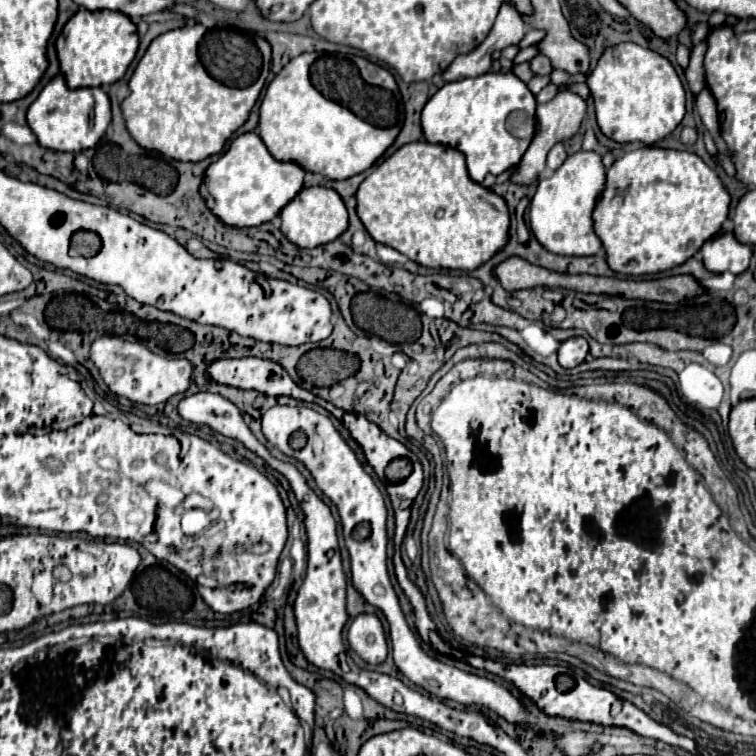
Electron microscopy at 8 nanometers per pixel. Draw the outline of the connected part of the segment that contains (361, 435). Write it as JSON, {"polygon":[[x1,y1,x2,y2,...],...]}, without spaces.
{"polygon":[[357,415,356,421,349,429,351,437,364,449,364,455,378,477,384,477,384,469,392,459,410,455,410,451,400,441,388,437,378,425,372,425,364,415]]}

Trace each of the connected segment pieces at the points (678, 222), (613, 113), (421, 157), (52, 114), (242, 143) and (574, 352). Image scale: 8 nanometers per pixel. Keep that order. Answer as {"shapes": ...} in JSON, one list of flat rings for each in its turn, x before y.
{"shapes":[[[642,147,614,161,606,173,606,189,594,209,594,229,604,243,612,271,624,275,656,275,686,263,728,219,730,195,718,175,694,153,662,147]],[[618,43,608,47,592,75,588,87,594,99,600,131,616,143,642,141,652,145,668,137,684,117,684,87,670,61,636,43]],[[416,141,400,147,392,157,376,165,362,181,358,193,358,217,376,243,394,247,410,261,432,269,458,269,474,271,484,265,492,255,506,247,510,235,510,213,506,201,492,189,472,181,466,169,464,153,446,145,432,145]],[[56,75,28,109,28,127,38,137,38,143,46,149,68,153,80,153,84,149,94,147,104,137,110,121,112,121,110,99,100,87,70,89,62,75]],[[244,133,244,135,236,137,232,141,232,145,228,147,228,151,206,169,206,175,204,175,204,181,200,187,200,195,206,199,208,209,226,225,230,225,230,227,256,227,256,225,272,221,300,193,302,181,304,181,302,167,298,167,296,163,276,161,256,133]],[[570,337,568,341,562,341,558,347,558,363,564,369,572,369,580,365,588,355,588,341,584,337]]]}

